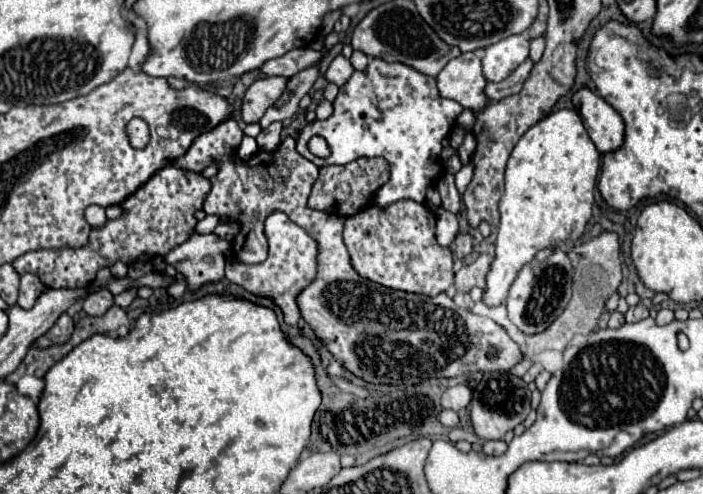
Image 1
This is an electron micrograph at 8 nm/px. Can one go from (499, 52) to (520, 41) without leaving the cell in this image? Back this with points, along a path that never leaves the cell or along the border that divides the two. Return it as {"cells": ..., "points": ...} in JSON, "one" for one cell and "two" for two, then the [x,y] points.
{"cells":"one","points":[[501,47]]}

